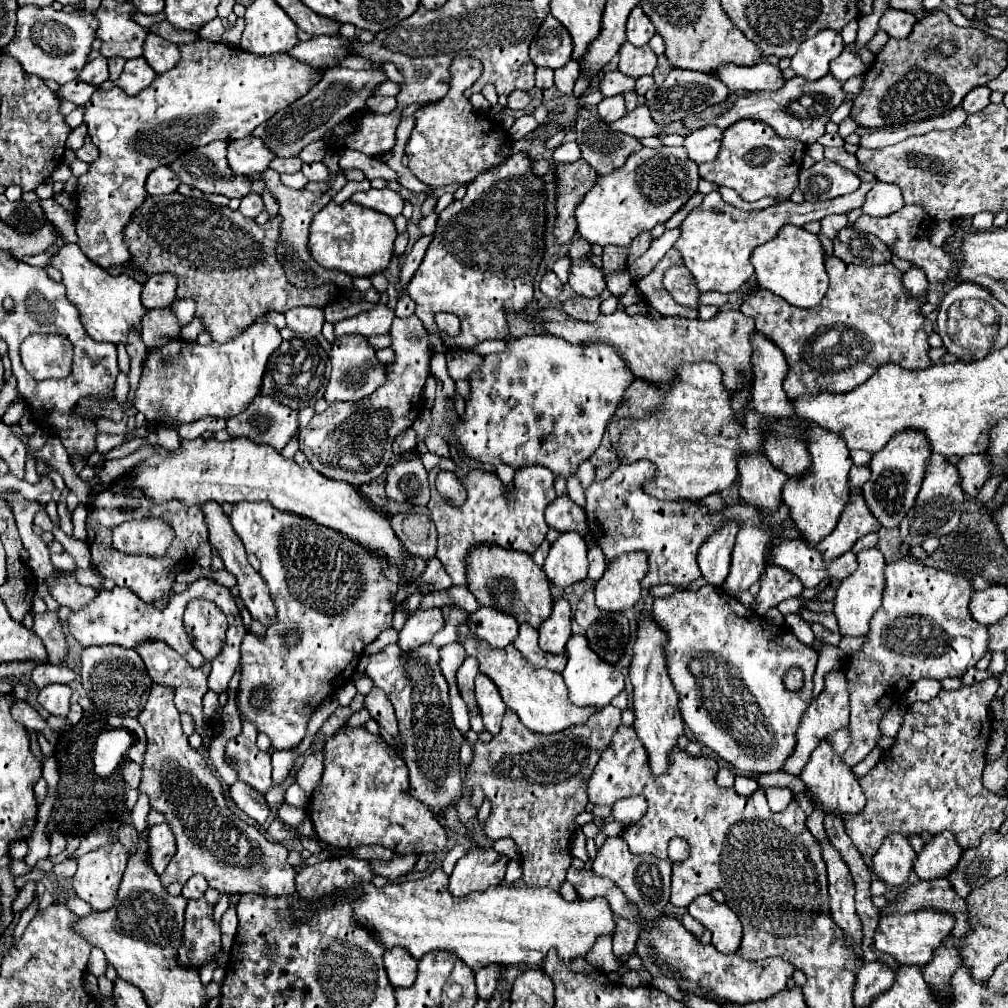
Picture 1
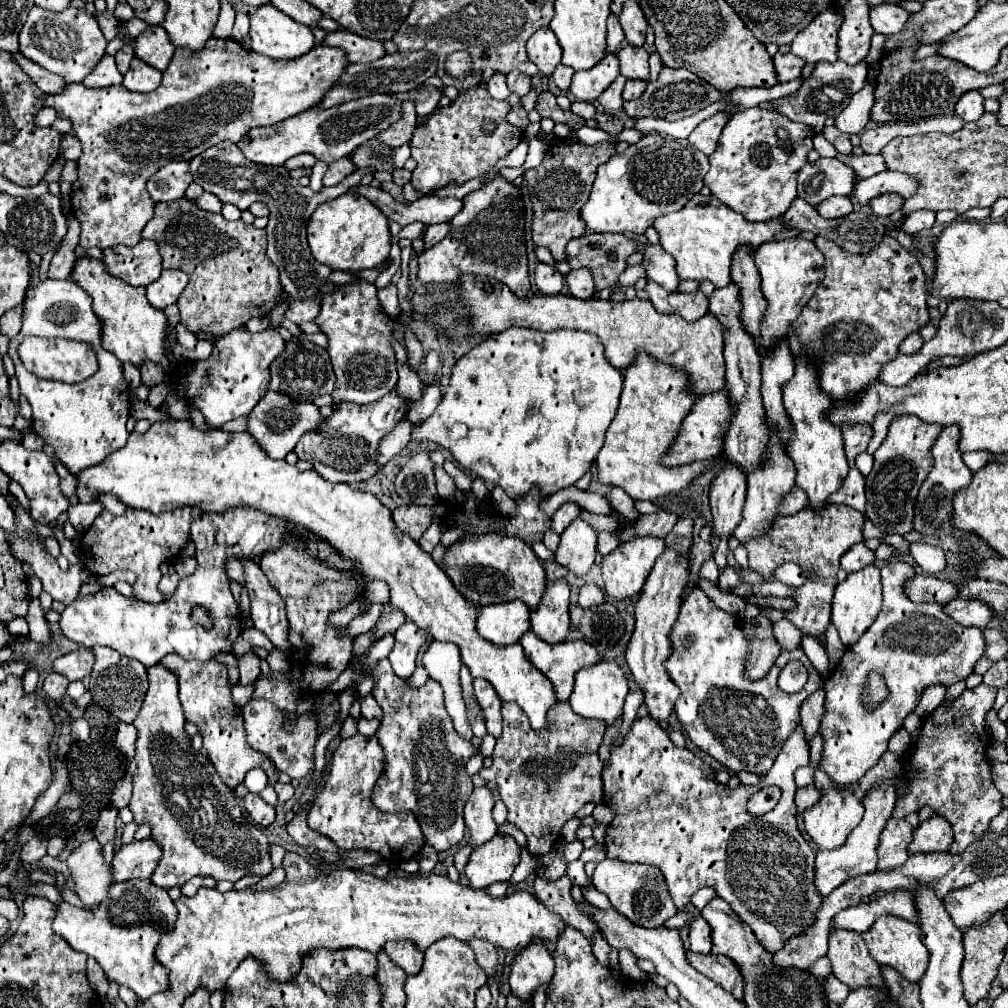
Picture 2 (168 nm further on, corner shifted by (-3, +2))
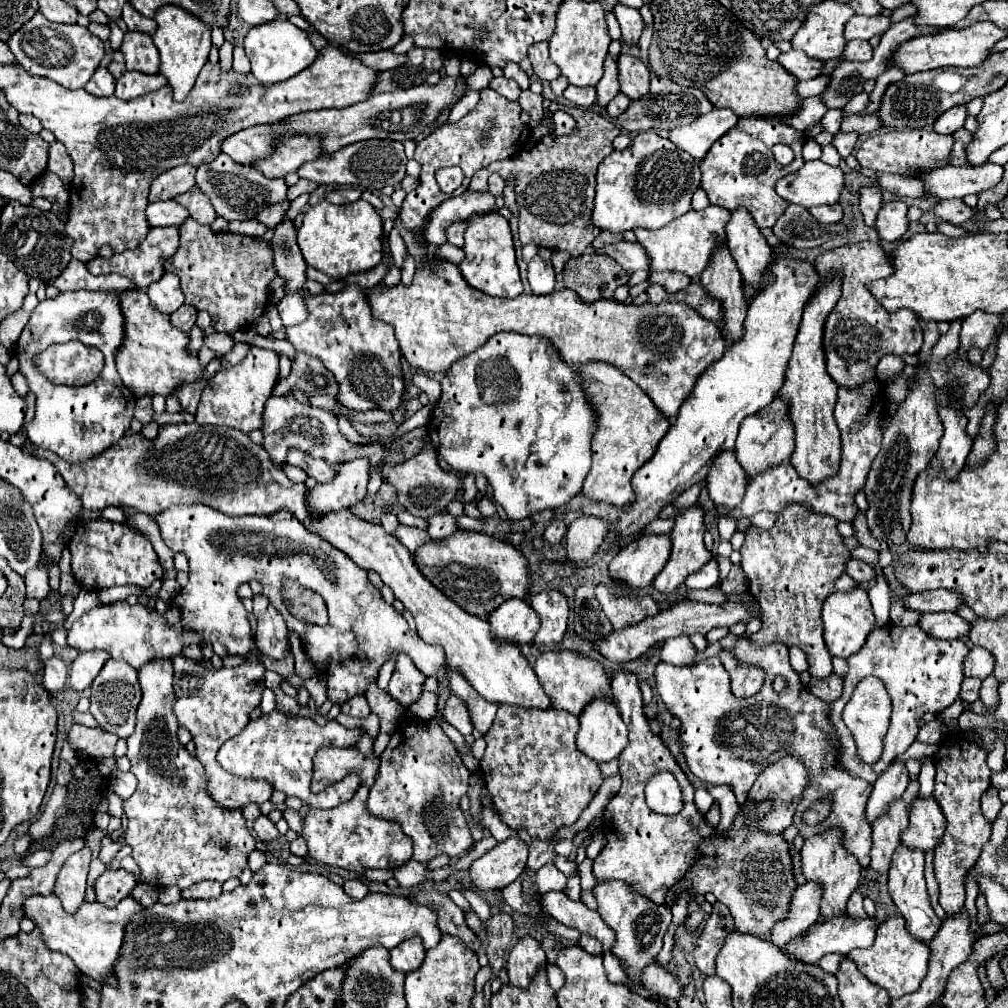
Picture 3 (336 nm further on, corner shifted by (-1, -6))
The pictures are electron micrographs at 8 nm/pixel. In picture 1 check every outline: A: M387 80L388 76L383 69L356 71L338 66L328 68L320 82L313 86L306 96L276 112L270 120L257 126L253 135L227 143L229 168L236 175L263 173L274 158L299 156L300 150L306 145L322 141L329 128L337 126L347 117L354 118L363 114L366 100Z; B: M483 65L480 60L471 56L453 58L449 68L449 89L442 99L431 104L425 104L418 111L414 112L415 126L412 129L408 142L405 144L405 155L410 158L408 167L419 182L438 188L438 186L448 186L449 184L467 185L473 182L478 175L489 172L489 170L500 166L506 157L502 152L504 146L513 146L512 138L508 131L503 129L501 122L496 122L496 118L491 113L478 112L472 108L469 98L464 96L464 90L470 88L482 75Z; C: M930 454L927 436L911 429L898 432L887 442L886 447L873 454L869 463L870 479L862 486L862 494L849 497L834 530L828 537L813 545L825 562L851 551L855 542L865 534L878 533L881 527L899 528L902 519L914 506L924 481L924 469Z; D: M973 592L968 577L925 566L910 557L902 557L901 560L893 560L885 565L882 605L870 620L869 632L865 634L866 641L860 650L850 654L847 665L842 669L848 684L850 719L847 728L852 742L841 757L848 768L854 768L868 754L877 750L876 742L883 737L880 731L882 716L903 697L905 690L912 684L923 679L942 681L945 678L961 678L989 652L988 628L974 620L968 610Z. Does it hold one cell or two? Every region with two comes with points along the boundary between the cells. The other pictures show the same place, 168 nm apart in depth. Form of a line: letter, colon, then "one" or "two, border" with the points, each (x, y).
A: two, border (253, 135), (259, 137), (276, 157)
B: one
C: two, border (860, 495), (863, 497), (873, 517), (881, 526)
D: one

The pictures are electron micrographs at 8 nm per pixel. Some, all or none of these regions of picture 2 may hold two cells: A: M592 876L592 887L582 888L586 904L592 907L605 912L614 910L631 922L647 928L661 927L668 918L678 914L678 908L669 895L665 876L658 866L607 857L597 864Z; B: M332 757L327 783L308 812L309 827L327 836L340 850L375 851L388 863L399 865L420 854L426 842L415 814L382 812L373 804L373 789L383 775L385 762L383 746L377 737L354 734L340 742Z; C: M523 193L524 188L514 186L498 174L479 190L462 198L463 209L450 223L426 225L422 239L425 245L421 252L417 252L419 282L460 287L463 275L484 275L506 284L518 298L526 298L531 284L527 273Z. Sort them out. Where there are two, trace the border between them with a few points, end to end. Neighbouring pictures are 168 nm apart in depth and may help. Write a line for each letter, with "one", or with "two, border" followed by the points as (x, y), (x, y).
A: two, border (592, 887), (594, 886), (602, 891), (614, 909)
B: one
C: two, border (450, 223), (446, 234), (418, 256)

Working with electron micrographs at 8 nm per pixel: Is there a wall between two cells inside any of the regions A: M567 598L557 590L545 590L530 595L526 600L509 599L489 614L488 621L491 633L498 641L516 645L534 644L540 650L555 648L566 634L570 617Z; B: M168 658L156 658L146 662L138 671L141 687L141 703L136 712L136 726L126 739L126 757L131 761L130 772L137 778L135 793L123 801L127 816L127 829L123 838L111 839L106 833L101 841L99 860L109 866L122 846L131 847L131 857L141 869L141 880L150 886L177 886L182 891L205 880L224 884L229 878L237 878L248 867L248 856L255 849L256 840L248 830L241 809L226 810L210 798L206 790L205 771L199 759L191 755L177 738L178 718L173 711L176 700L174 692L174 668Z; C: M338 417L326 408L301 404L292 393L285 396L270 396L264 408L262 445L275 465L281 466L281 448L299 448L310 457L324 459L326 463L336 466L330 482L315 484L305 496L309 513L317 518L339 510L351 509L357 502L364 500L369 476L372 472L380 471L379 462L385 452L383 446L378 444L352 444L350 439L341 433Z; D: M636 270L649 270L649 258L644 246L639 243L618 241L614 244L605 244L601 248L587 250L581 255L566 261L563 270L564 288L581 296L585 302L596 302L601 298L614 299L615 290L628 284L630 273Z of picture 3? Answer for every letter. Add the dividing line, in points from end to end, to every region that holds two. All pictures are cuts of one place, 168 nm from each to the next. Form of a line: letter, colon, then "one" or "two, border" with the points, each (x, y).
A: two, border (528, 599), (528, 604), (540, 619), (540, 625), (532, 638), (532, 643)
B: one
C: two, border (336, 466), (352, 459), (361, 458), (366, 462), (369, 475)
D: two, border (594, 252), (612, 258), (629, 273)

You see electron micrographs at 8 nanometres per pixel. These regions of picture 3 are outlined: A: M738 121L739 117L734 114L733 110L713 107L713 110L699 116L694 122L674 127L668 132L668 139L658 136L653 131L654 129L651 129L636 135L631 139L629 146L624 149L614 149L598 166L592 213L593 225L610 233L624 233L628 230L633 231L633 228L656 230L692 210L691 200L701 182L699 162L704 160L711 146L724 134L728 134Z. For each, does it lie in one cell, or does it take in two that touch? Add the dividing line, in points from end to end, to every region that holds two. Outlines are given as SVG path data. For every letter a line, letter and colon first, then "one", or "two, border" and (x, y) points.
A: two, border (667, 139), (683, 150), (698, 162)

